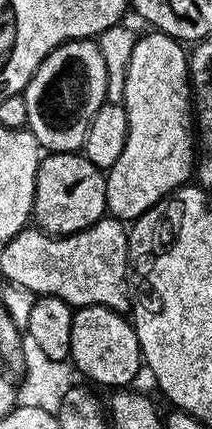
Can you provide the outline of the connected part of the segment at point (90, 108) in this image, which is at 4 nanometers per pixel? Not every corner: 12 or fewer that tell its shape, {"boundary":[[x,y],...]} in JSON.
{"boundary":[[98,41],[58,46],[22,93],[44,151],[83,149],[107,101]]}

